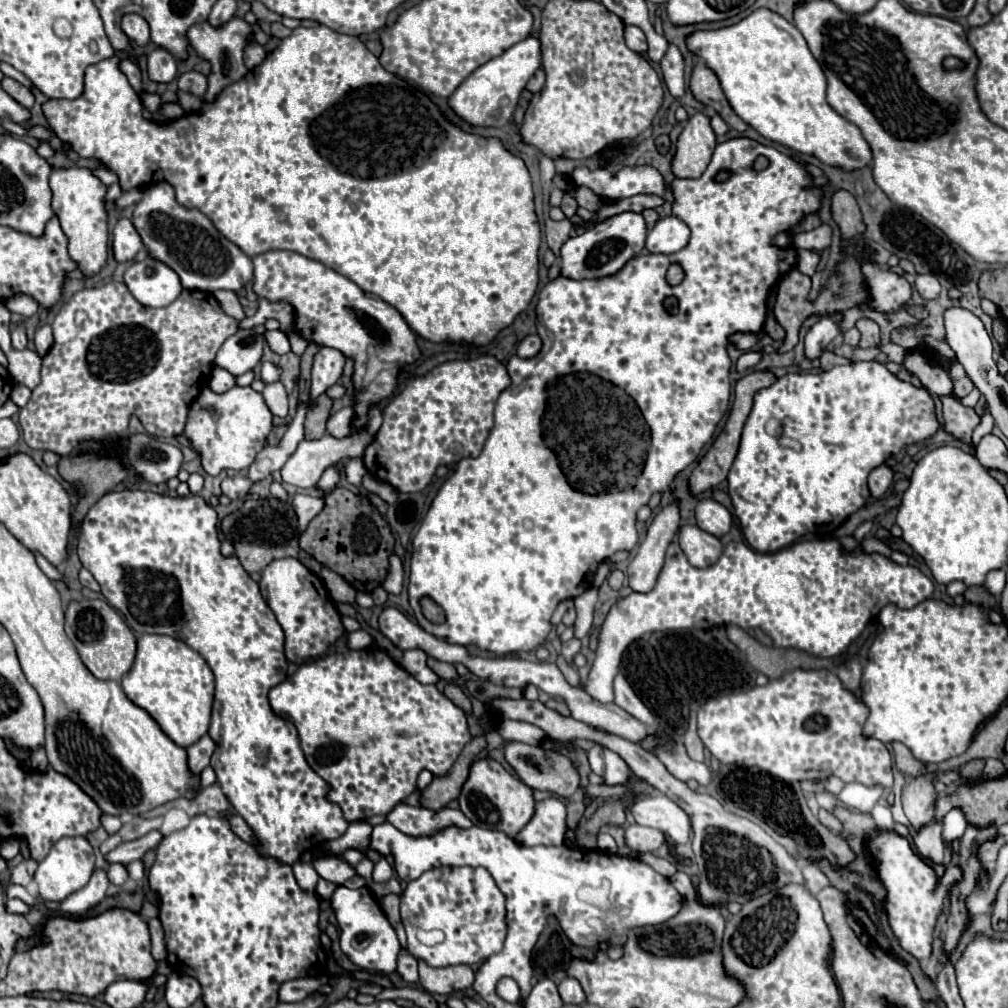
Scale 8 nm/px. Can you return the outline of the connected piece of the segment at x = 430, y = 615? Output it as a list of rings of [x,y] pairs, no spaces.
[[[423,598],[423,600],[421,600],[421,608],[423,608],[423,614],[425,614],[427,620],[431,620],[431,622],[435,622],[435,624],[445,622],[445,612],[443,612],[443,608],[441,608],[439,604],[435,604],[431,598]]]

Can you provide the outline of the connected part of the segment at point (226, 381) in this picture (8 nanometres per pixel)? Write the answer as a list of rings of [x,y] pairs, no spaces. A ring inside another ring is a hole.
[[[215,368],[213,376],[211,376],[211,382],[209,382],[209,388],[217,394],[223,394],[227,390],[231,390],[235,386],[235,378],[233,374],[229,374],[227,370],[221,370],[221,368]]]

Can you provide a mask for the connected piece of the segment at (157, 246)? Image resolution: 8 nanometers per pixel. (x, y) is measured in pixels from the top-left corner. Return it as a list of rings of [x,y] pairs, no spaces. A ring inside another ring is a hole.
[[[169,182],[147,186],[143,200],[135,206],[135,228],[149,248],[153,258],[161,258],[167,266],[177,270],[181,282],[189,290],[241,290],[253,280],[253,262],[233,242],[229,242],[199,210],[189,210],[177,204],[175,190]]]

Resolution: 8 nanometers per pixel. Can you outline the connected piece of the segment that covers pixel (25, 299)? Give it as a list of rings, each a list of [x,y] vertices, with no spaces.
[[[15,294],[13,298],[7,300],[7,308],[11,312],[17,312],[21,316],[33,316],[39,312],[39,304],[31,298],[31,296],[25,296],[25,294]]]

